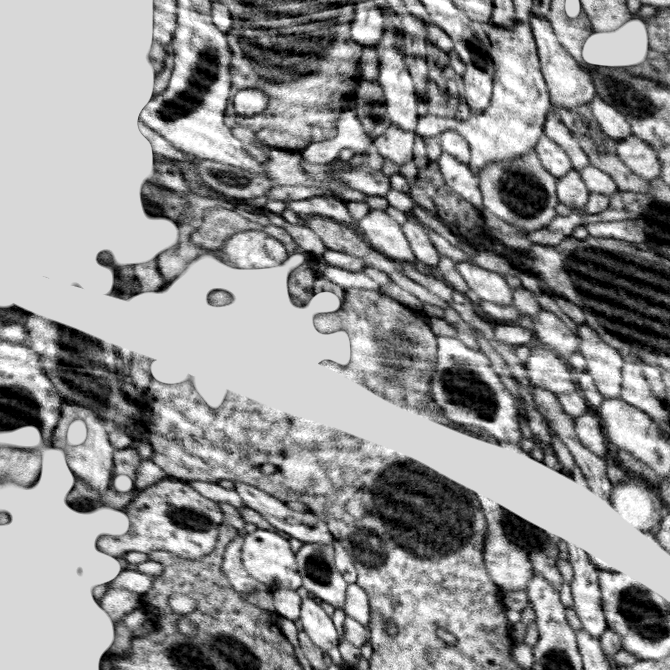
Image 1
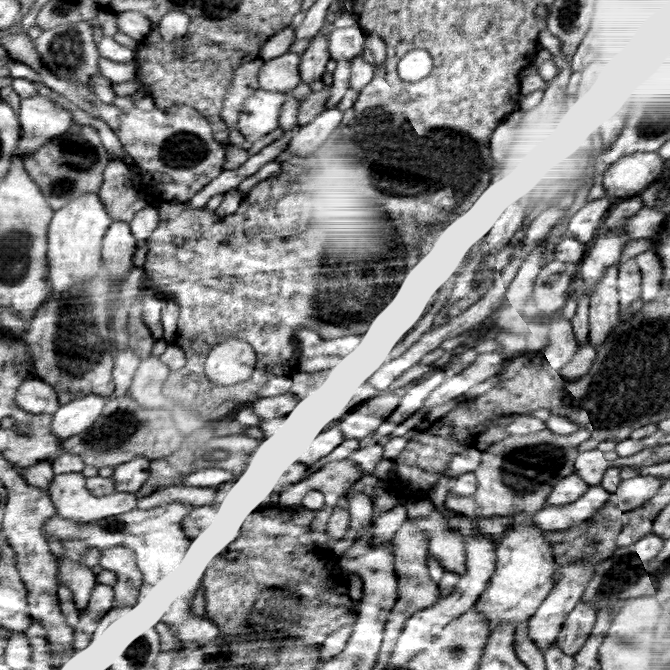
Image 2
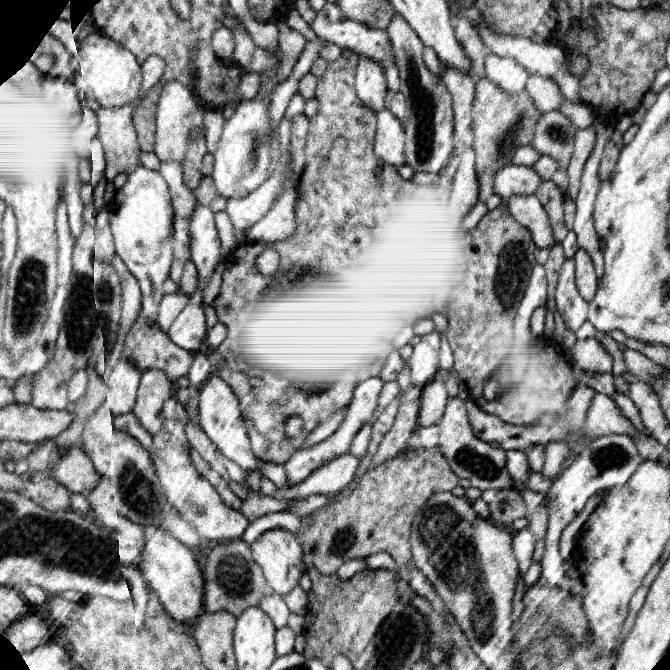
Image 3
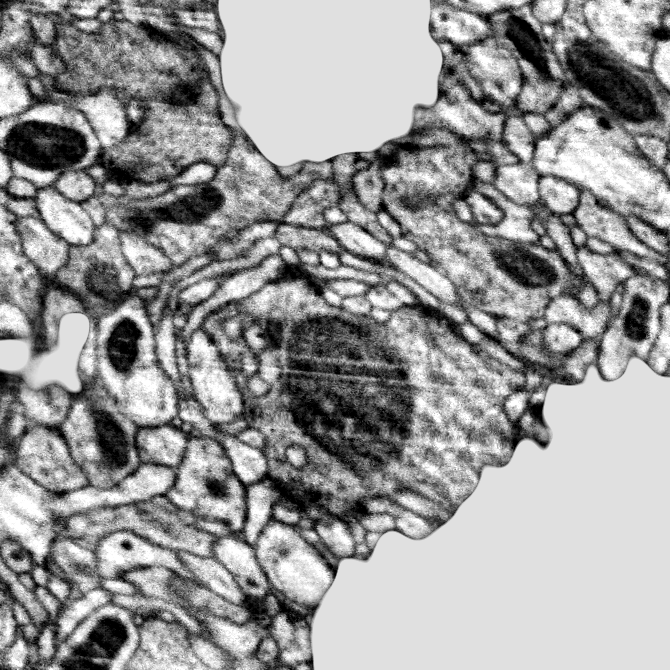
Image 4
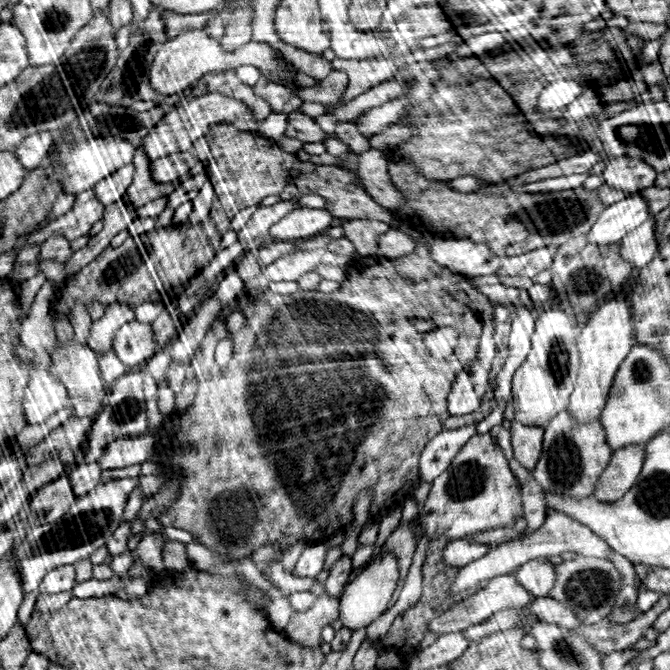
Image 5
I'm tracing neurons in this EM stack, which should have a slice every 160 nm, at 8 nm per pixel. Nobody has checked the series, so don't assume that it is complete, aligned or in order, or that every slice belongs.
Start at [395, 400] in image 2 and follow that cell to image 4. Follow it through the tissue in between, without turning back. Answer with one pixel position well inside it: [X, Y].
[353, 239]

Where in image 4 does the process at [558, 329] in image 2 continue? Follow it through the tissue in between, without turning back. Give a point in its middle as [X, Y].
[592, 322]

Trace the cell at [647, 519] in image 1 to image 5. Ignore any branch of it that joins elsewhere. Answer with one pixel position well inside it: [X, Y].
[45, 506]

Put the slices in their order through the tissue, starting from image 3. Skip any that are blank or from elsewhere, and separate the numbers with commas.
3, 4, 5, 2, 1

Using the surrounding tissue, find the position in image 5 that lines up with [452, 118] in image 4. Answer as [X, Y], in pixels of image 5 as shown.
[216, 106]

